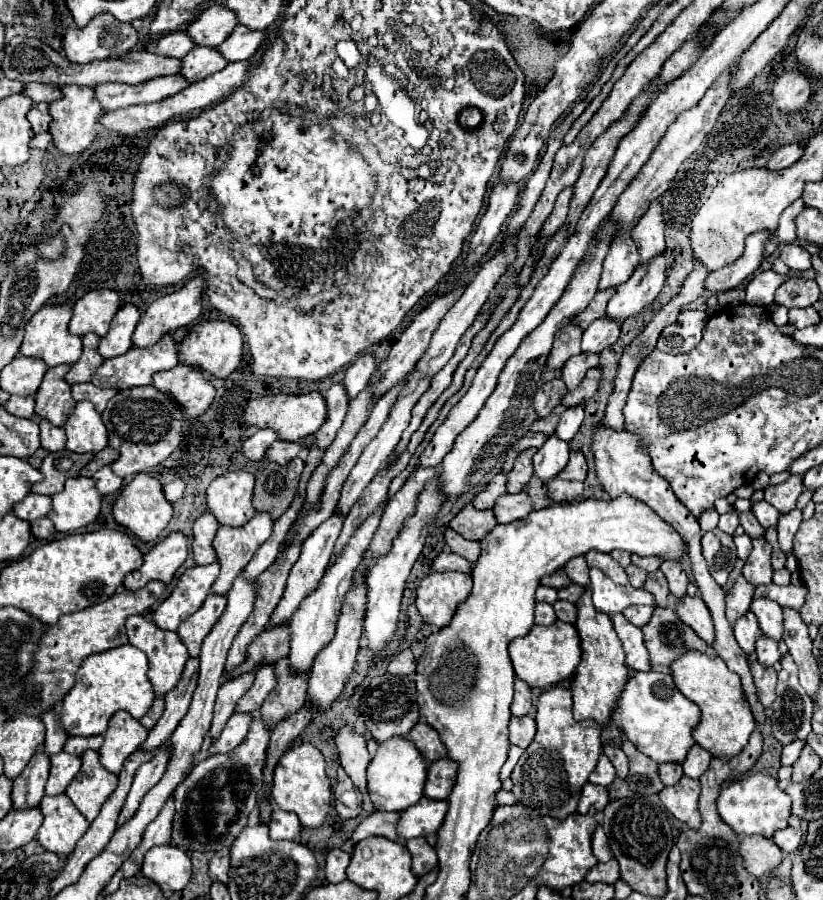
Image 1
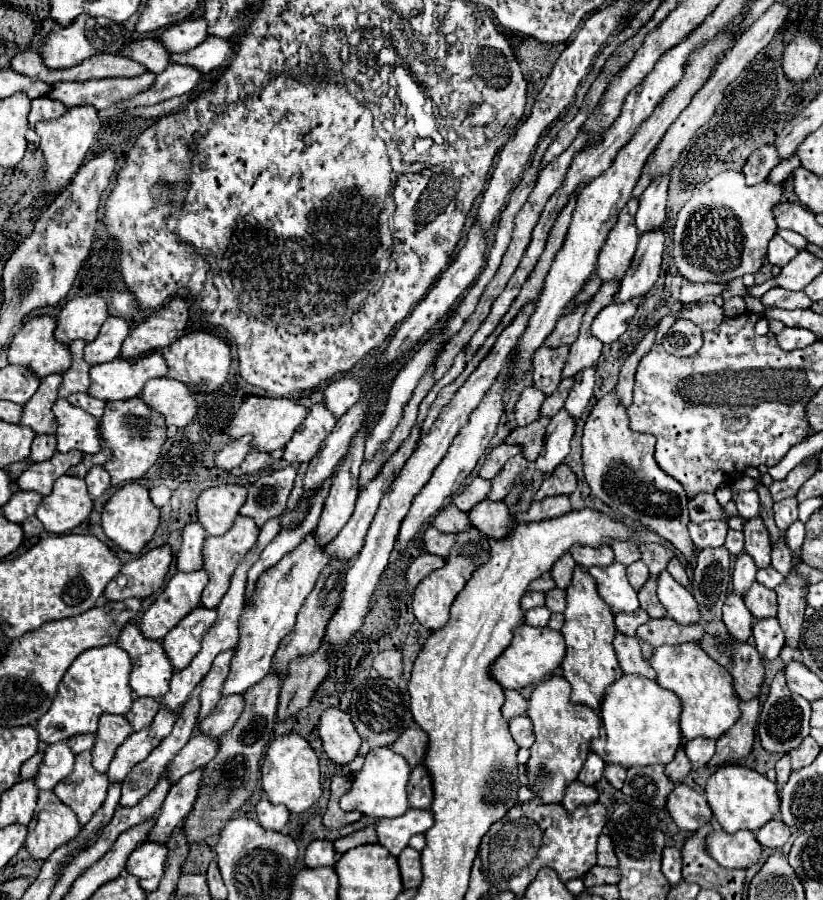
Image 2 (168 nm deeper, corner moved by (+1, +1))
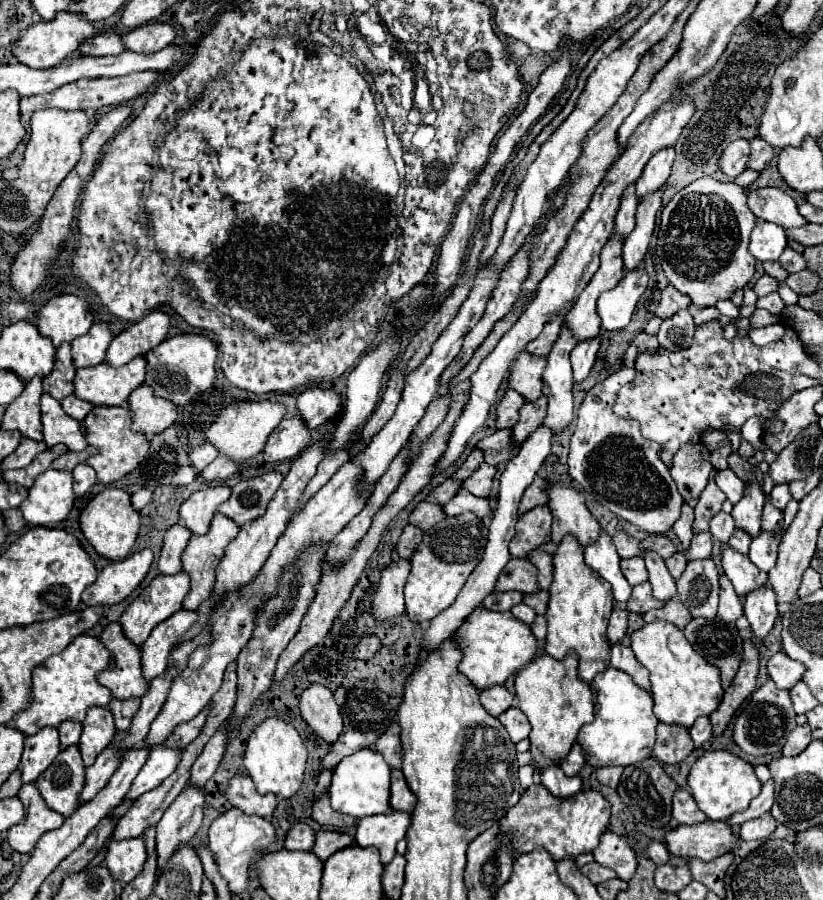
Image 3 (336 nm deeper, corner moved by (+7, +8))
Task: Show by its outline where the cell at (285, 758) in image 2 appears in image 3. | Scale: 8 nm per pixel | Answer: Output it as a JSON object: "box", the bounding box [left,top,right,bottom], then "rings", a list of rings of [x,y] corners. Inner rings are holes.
{"box":[243,719,307,797],"rings":[[[265,719],[261,725],[255,727],[247,741],[247,751],[243,765],[247,773],[251,775],[255,787],[259,793],[275,793],[281,797],[293,797],[305,777],[305,765],[307,765],[307,749],[301,739],[301,735],[295,731],[293,725],[281,721],[281,719]]]}

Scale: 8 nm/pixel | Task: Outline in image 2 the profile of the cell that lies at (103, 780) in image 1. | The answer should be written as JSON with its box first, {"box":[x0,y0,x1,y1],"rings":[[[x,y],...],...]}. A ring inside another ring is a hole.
{"box":[53,750,109,826],"rings":[[[85,750],[75,756],[73,772],[65,780],[61,780],[61,784],[57,784],[53,792],[65,806],[75,812],[79,824],[85,826],[91,820],[93,812],[97,812],[105,802],[107,788],[109,780],[105,780],[105,774],[97,772],[91,766],[91,752]]]}

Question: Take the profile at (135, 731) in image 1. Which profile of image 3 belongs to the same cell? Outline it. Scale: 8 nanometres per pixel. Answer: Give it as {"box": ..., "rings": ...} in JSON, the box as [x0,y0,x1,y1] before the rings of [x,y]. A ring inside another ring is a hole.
{"box":[79,707,117,767],"rings":[[[91,707],[85,721],[83,721],[83,733],[79,739],[79,749],[83,755],[85,767],[93,765],[95,757],[113,741],[113,735],[117,733],[113,723],[113,713],[109,707]]]}

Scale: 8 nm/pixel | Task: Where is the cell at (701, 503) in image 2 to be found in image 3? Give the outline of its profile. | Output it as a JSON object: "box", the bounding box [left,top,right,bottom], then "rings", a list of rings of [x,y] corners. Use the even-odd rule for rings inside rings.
{"box":[671,445,713,501],"rings":[[[683,445],[673,457],[671,477],[685,501],[699,499],[705,489],[713,467],[709,463],[709,451],[705,445]]]}

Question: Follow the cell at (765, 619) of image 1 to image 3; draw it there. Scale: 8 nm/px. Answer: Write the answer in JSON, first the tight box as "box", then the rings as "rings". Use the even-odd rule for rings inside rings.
{"box":[723,545,767,597],"rings":[[[723,545],[723,571],[739,597],[745,597],[747,593],[767,585],[767,573],[757,569],[747,555],[741,555],[727,545]]]}

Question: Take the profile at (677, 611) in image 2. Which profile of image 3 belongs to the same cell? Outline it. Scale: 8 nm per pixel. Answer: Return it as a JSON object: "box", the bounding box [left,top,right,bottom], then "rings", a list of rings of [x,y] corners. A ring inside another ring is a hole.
{"box":[643,553,677,601],"rings":[[[643,553],[647,571],[649,571],[649,583],[653,587],[653,597],[659,601],[669,601],[677,595],[677,585],[671,573],[665,567],[665,561],[657,553]]]}

